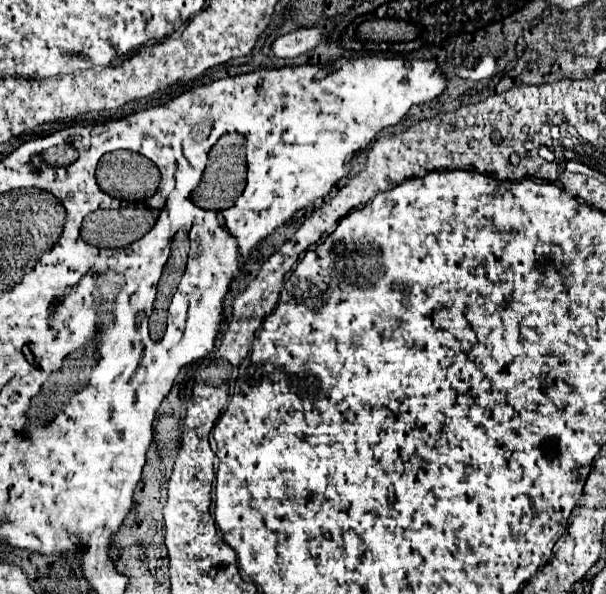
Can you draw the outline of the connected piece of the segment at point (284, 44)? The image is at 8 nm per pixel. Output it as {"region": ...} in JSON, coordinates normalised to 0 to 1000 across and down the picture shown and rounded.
{"region":[[[492,47],[469,61],[459,61],[449,74],[449,88],[459,98],[488,98],[525,74],[531,54],[525,47]]]}

